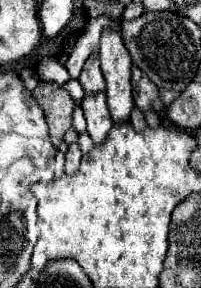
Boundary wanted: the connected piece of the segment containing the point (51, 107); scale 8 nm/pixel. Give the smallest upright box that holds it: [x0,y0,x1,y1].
[34,81,76,149]

